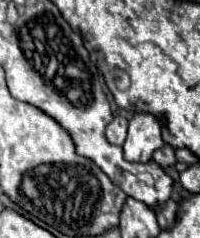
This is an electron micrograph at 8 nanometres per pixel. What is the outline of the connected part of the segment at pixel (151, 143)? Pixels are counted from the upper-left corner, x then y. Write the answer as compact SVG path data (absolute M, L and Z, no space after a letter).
M136 113L128 125L128 137L122 145L124 159L132 163L148 163L156 149L164 145L160 121L150 113Z

